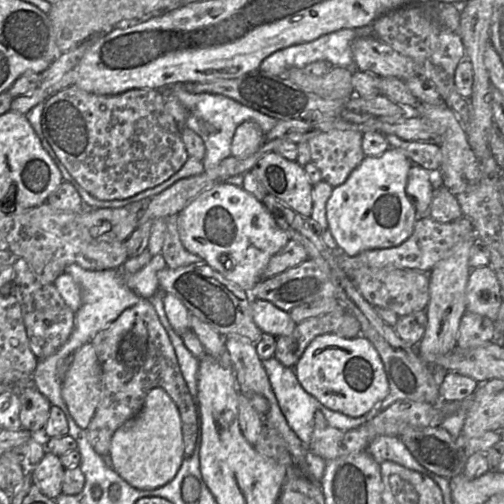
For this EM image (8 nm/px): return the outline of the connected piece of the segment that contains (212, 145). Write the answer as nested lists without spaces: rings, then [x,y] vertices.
[[[176,83],[169,87],[169,91],[178,99],[178,101],[188,110],[188,117],[186,118],[186,126],[198,134],[203,140],[205,146],[205,155],[202,161],[197,160],[193,157],[188,157],[187,161],[183,164],[178,172],[171,176],[165,182],[147,189],[143,192],[136,194],[133,197],[124,199],[124,200],[98,200],[89,194],[84,188],[82,188],[75,179],[70,175],[65,166],[62,164],[60,159],[57,157],[53,149],[51,148],[48,141],[45,139],[42,128],[41,128],[41,116],[44,108],[44,103],[38,103],[35,105],[26,115],[27,120],[38,136],[42,147],[51,157],[53,162],[58,167],[61,172],[62,178],[64,181],[69,182],[78,192],[79,196],[82,199],[83,205],[88,208],[94,209],[116,209],[127,206],[131,203],[158,195],[163,192],[170,186],[172,186],[177,181],[188,178],[191,176],[196,176],[201,174],[203,171],[208,171],[216,167],[223,159],[228,158],[231,155],[230,148],[232,138],[234,136],[236,128],[245,121],[252,121],[259,125],[262,131],[268,133],[277,123],[277,120],[262,114],[261,112],[249,108],[245,105],[236,102],[235,100],[220,94],[212,93],[190,93],[184,87],[185,83]]]

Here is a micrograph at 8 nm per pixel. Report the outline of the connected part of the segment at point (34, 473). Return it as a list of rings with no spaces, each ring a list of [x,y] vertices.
[[[46,451],[41,461],[34,467],[28,467],[28,471],[45,496],[55,501],[62,494],[65,468],[59,456]]]

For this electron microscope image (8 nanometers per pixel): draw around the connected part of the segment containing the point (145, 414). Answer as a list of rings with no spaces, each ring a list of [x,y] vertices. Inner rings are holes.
[[[162,388],[150,390],[141,411],[115,431],[109,454],[104,457],[108,466],[139,490],[153,490],[171,481],[184,458],[179,411]]]

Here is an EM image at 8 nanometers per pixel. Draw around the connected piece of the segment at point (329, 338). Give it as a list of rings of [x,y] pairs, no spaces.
[[[331,333],[315,337],[304,350],[294,370],[303,389],[322,405],[354,418],[370,412],[389,392],[380,355],[362,335],[344,338]]]

